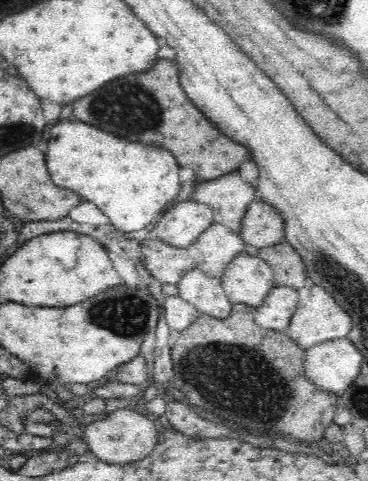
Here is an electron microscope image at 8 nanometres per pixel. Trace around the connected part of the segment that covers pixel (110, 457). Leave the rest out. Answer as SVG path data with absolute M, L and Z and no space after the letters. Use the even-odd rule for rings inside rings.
M125 407L116 409L106 419L84 425L82 438L90 453L98 456L100 460L110 464L126 464L143 459L154 452L162 437L162 431L158 423L146 418L146 412L140 408L129 410Z

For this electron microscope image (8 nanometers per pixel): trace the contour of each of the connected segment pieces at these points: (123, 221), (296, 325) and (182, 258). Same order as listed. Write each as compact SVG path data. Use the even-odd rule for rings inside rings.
M60 122L50 130L48 152L46 152L48 172L51 179L62 188L70 188L82 199L92 200L102 212L110 218L111 223L122 232L134 232L150 228L173 205L172 200L180 194L180 166L172 152L156 148L140 148L140 142L122 140L110 132L104 132L96 126L84 122Z
M309 283L299 291L299 303L296 312L291 316L291 323L286 330L286 335L290 337L298 346L303 349L312 348L316 344L327 340L346 337L352 328L352 317L339 305L330 292L323 286Z
M154 240L142 242L142 264L161 284L177 285L183 276L197 267L197 260L185 248L176 248Z

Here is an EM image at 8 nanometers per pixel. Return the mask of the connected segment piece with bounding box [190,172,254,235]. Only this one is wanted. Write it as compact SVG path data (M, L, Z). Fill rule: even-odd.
M232 172L228 176L198 182L190 198L211 206L215 222L239 235L243 226L243 216L254 201L254 188L244 184L238 172Z

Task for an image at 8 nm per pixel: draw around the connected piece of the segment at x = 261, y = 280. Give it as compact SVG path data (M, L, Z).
M244 252L225 268L221 283L232 304L259 307L273 287L273 270L259 255Z

